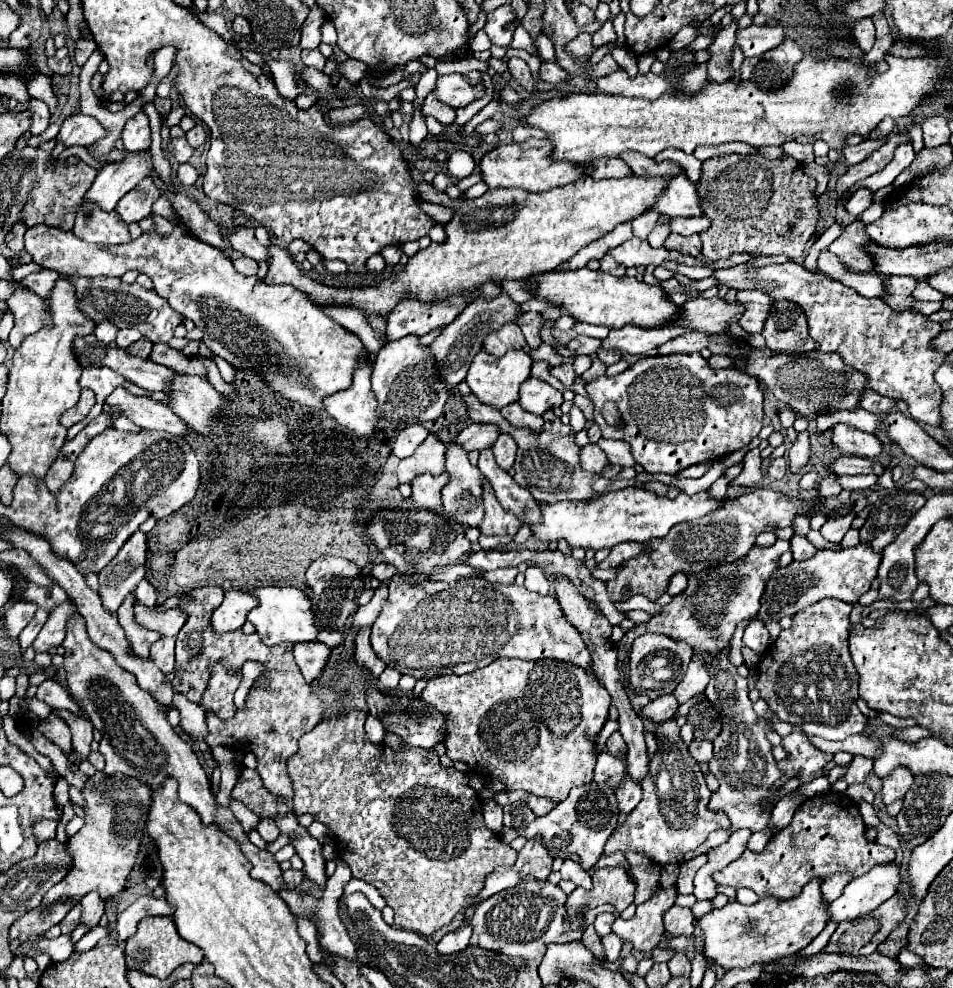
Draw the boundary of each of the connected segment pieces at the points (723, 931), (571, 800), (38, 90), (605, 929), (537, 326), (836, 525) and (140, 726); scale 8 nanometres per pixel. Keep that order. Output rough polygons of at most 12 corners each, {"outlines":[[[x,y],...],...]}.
{"outlines":[[[821,879],[799,897],[699,917],[705,959],[747,969],[807,947],[829,917]],[[571,789],[551,813],[501,840],[539,839],[589,871],[617,825],[615,791]],[[41,73],[27,85],[31,97],[45,101],[57,103],[51,77]],[[601,913],[595,919],[599,937],[611,933],[613,913]],[[535,311],[523,313],[517,319],[527,345],[537,349],[541,339],[541,327],[547,321]],[[850,513],[821,527],[829,543],[841,543],[855,516]],[[67,617],[65,677],[101,731],[105,773],[167,775],[203,823],[283,889],[275,857],[221,807],[199,755],[133,673]]]}

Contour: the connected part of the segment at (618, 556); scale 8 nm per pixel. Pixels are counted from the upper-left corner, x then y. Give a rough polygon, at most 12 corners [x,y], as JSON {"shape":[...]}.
{"shape":[[621,543],[599,563],[602,569],[616,567],[647,551],[645,545]]}

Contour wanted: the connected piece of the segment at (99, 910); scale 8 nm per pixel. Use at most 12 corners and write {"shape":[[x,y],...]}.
{"shape":[[89,893],[79,903],[83,907],[81,925],[97,927],[105,903],[97,893]]}

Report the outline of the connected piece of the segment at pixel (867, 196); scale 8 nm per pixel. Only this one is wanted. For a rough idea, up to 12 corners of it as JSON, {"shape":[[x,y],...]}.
{"shape":[[861,187],[851,195],[847,211],[857,217],[873,203],[873,191]]}

